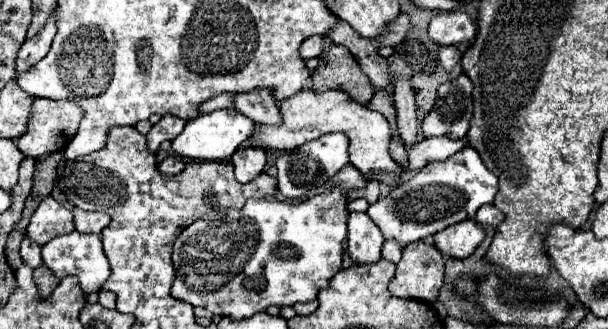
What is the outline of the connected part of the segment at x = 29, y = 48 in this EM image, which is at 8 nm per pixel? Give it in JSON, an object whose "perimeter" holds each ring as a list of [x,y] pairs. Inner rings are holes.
{"perimeter":[[[54,16],[48,18],[44,30],[36,36],[36,40],[26,40],[18,52],[18,58],[16,58],[16,74],[20,72],[28,72],[28,68],[32,68],[36,62],[40,62],[46,54],[48,54],[48,48],[52,44],[52,38],[56,34],[56,26],[54,26]]]}

